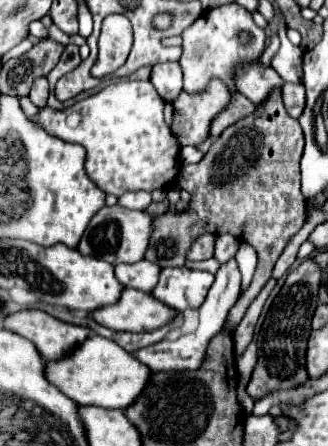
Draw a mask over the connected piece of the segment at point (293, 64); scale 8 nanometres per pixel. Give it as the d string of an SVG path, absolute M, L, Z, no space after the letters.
M281 21L281 27L279 27L279 39L281 39L281 49L279 53L275 55L275 59L271 61L273 69L289 83L301 83L301 57L303 57L303 51L299 47L295 47L287 35L285 35L287 27L285 23Z

